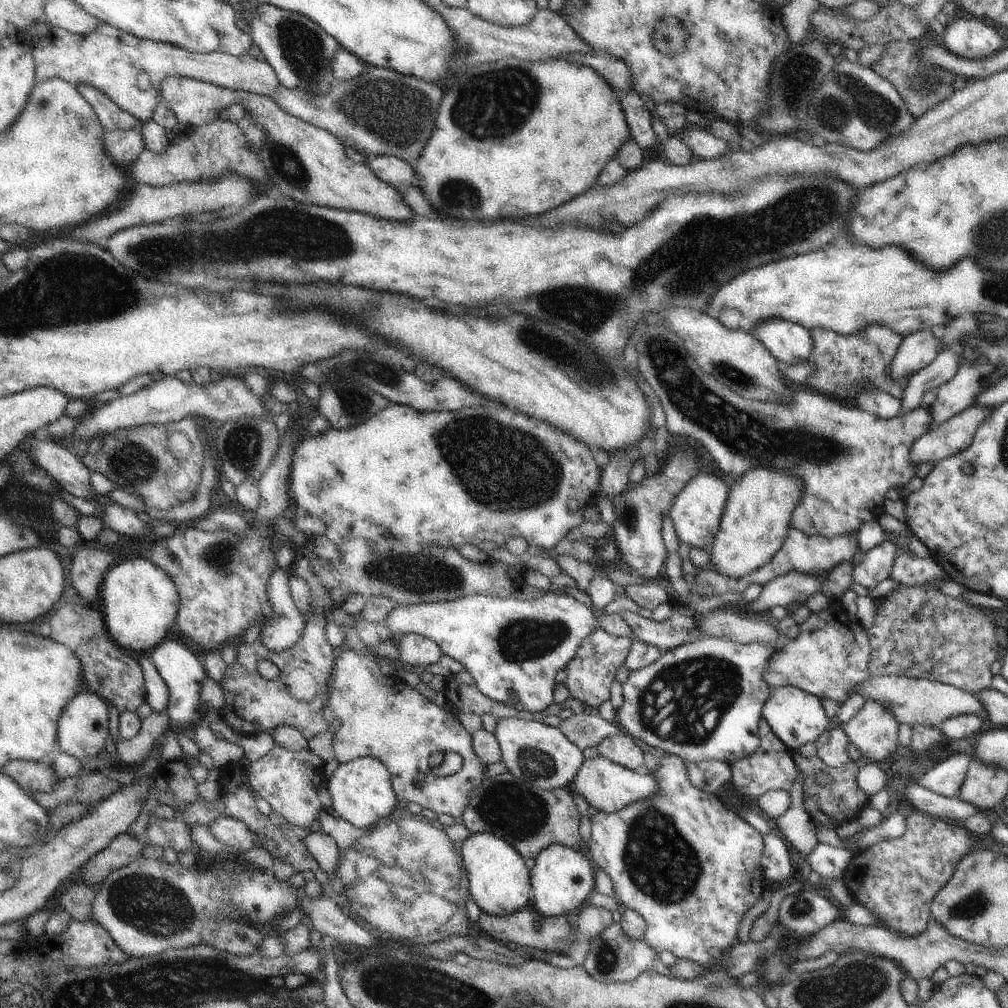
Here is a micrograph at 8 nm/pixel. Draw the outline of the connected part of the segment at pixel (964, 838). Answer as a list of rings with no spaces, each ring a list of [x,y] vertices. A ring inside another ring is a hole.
[[[917,810],[907,818],[907,827],[902,836],[882,840],[852,855],[842,879],[853,898],[853,903],[871,910],[878,916],[882,926],[896,931],[899,935],[919,937],[928,928],[930,905],[934,897],[952,878],[960,861],[969,852],[982,846],[993,848],[994,844],[987,837],[975,837],[963,824],[948,822],[938,817],[932,818]]]

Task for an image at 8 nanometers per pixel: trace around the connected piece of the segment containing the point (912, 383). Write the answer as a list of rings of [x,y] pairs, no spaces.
[[[944,346],[940,354],[926,368],[909,378],[907,387],[903,390],[900,416],[920,407],[924,394],[932,389],[939,389],[954,378],[959,369],[954,355],[959,353],[956,347]]]

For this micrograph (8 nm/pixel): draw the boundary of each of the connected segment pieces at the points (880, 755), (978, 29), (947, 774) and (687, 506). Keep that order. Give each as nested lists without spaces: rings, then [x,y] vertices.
[[[878,700],[864,706],[843,726],[850,742],[860,750],[864,762],[882,762],[899,745],[898,719]]]
[[[976,18],[951,20],[941,38],[952,54],[971,61],[991,57],[1002,50],[1000,33]]]
[[[958,753],[932,767],[918,784],[945,797],[956,797],[960,787],[966,780],[966,775],[973,758],[968,754]]]
[[[700,473],[693,478],[674,499],[668,514],[672,520],[672,526],[678,537],[678,542],[683,551],[696,551],[702,548],[709,551],[717,537],[719,526],[724,514],[729,488],[716,476]]]

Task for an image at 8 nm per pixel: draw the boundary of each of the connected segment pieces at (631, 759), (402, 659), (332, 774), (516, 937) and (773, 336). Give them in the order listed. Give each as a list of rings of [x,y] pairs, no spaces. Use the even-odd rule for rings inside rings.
[[[628,733],[622,735],[607,736],[596,747],[599,756],[611,760],[630,770],[644,769],[644,751],[632,741]]]
[[[408,633],[401,637],[397,646],[398,665],[410,663],[415,666],[432,666],[442,658],[443,652],[434,639],[418,633]]]
[[[356,757],[354,760],[333,764],[326,779],[336,815],[353,824],[356,828],[376,828],[381,822],[390,819],[400,806],[393,789],[391,772],[376,757]]]
[[[525,908],[506,916],[494,916],[482,911],[478,918],[478,926],[495,941],[508,944],[516,942],[519,946],[528,948],[539,948],[545,951],[559,951],[569,947],[579,936],[570,935],[569,914],[559,917],[542,917],[536,915],[532,910]]]
[[[770,319],[752,332],[781,365],[794,366],[809,360],[814,350],[811,332],[798,323]]]

